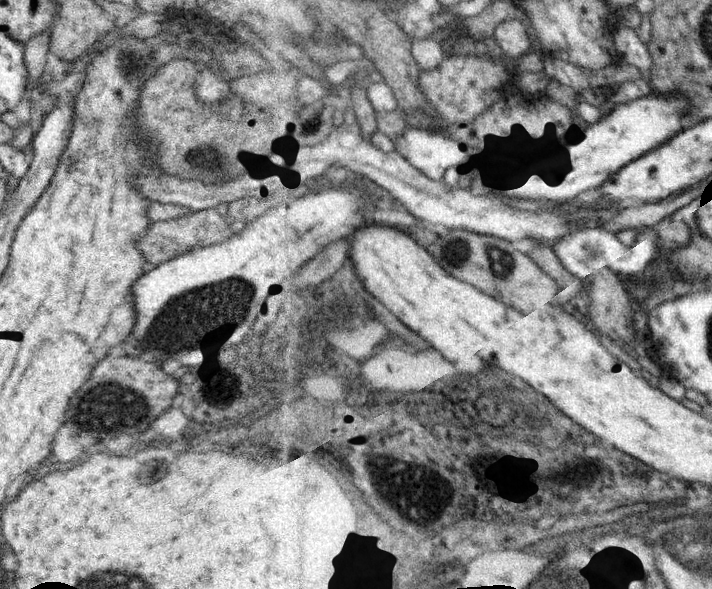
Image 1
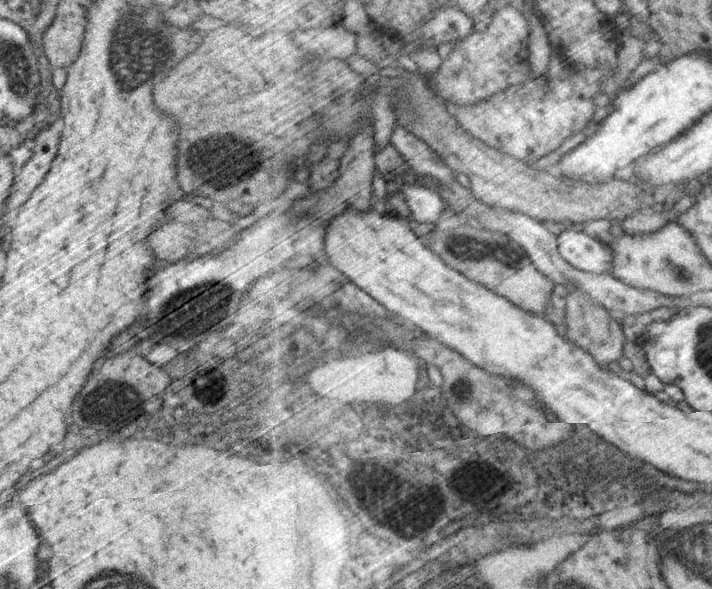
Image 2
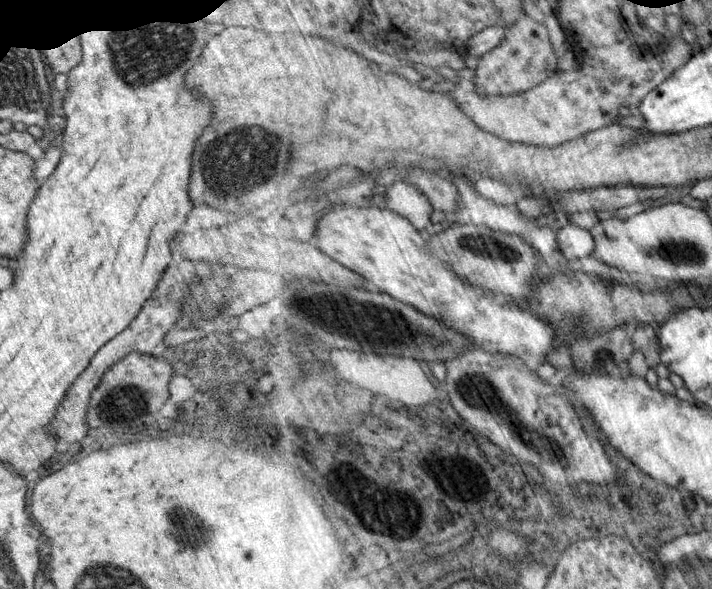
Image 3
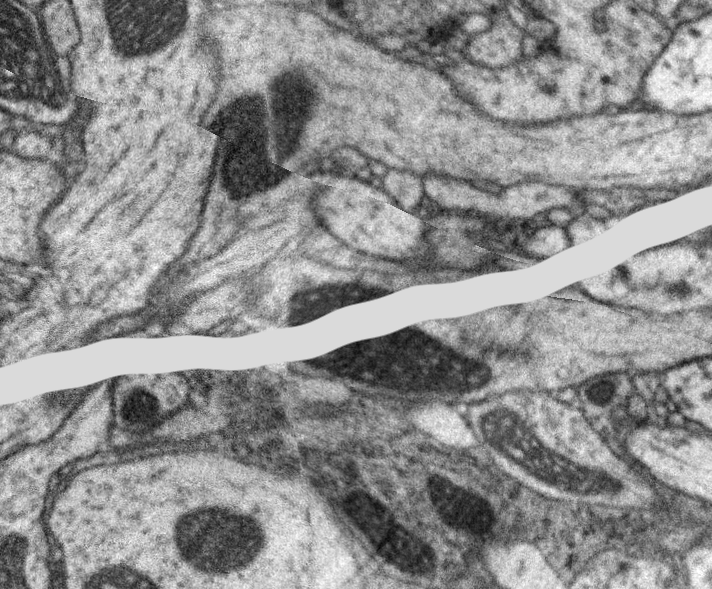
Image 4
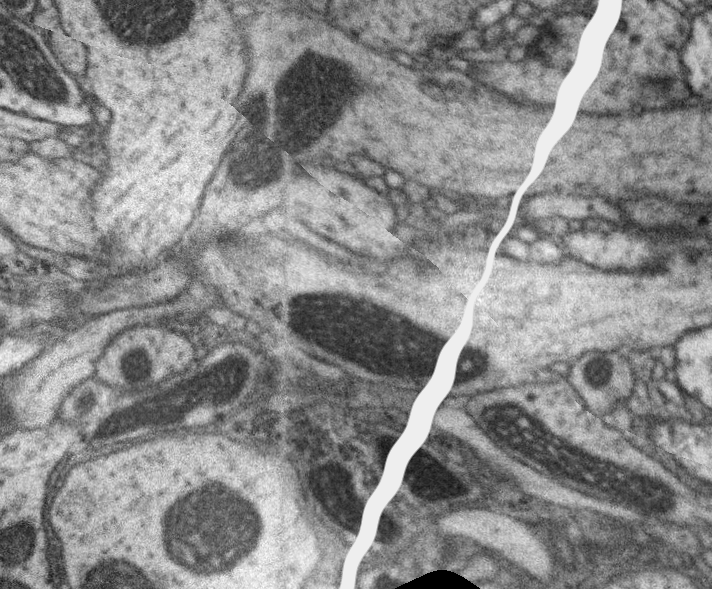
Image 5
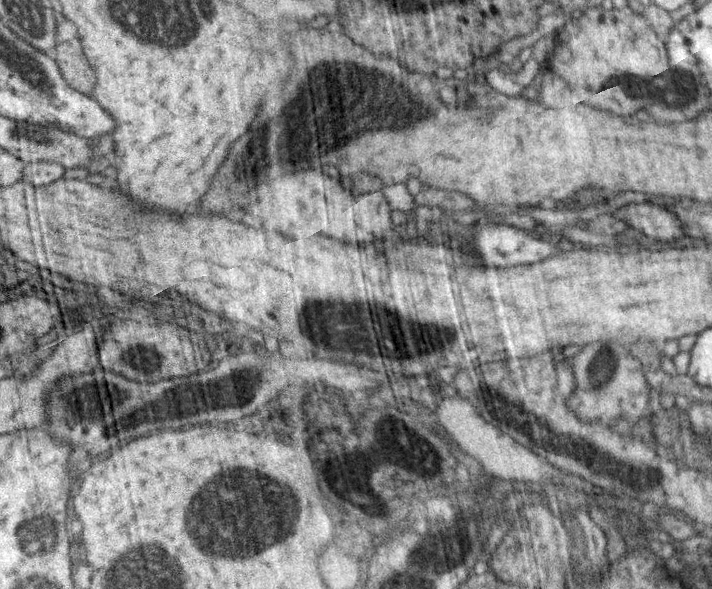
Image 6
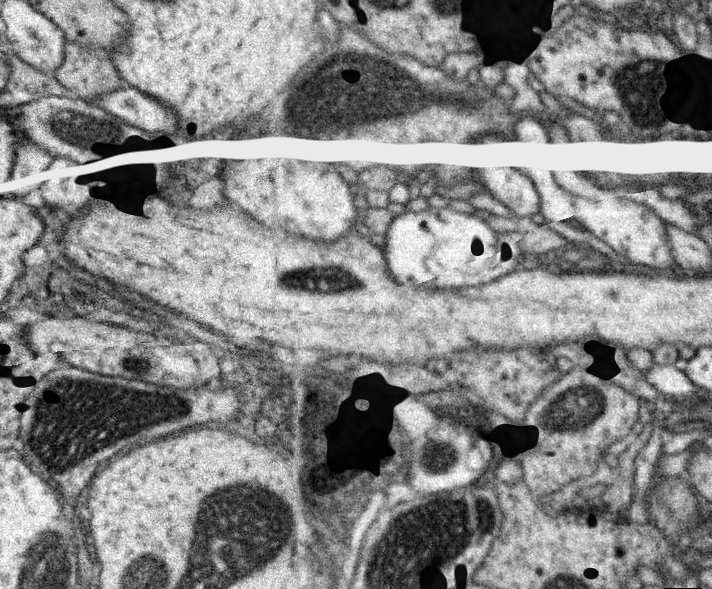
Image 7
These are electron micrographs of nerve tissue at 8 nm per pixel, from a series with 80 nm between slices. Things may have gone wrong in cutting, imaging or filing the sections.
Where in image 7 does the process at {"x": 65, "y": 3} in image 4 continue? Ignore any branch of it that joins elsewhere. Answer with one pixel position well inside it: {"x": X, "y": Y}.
{"x": 88, "y": 73}

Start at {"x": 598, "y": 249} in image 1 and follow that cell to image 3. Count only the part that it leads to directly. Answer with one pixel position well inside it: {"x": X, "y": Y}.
{"x": 575, "y": 243}

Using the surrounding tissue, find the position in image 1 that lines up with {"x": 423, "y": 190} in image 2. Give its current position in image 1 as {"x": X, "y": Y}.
{"x": 423, "y": 188}

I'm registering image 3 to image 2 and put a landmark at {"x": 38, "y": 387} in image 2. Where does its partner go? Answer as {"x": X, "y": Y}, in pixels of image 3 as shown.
{"x": 42, "y": 395}

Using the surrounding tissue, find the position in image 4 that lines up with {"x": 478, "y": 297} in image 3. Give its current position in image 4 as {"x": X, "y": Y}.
{"x": 497, "y": 323}

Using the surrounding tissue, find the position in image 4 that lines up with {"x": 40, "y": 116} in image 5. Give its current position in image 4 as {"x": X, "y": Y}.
{"x": 46, "y": 116}

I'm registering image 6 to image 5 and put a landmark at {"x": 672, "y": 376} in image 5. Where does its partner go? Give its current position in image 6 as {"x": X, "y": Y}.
{"x": 682, "y": 365}

